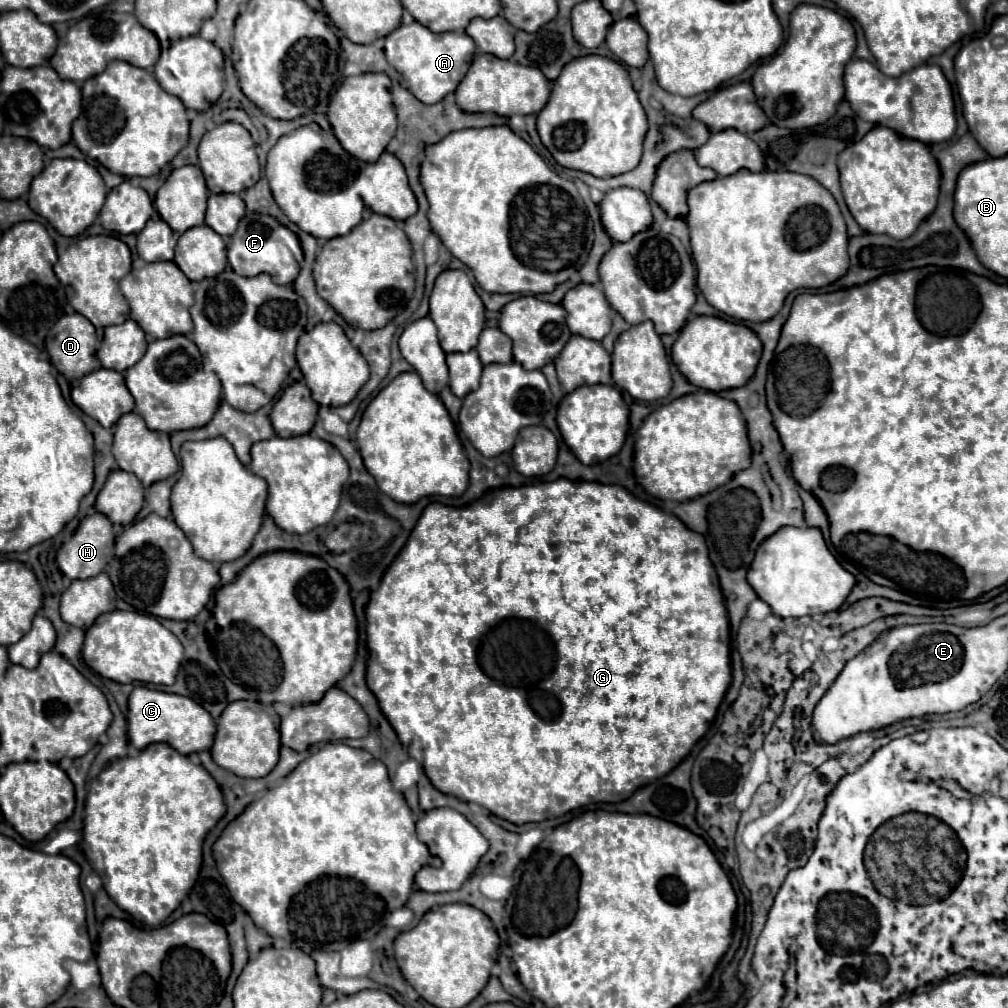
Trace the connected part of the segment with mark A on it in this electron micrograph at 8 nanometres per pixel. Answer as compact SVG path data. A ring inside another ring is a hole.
M413 21L411 25L399 25L393 33L385 37L385 55L391 67L403 77L405 87L421 103L437 103L447 93L453 93L459 81L465 77L473 55L475 43L465 33L431 33L421 23Z

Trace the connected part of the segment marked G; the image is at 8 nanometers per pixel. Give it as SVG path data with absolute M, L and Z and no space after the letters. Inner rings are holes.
M557 479L549 485L547 483L535 483L535 485L521 485L521 487L491 489L481 499L477 499L477 501L465 505L465 507L449 507L449 505L441 505L441 503L427 505L425 511L421 513L415 529L411 531L405 547L401 549L397 559L391 563L389 571L383 575L379 589L375 589L371 593L369 603L365 607L365 619L367 619L367 649L369 649L365 681L367 681L367 687L373 691L373 695L377 697L377 701L381 705L381 711L385 713L385 717L389 719L393 729L397 731L397 737L401 739L407 753L423 765L425 775L429 777L429 781L441 793L455 795L455 797L459 797L463 801L469 801L469 803L477 803L477 805L485 807L487 811L491 811L493 815L497 815L501 819L507 819L515 825L523 825L523 823L529 823L529 821L543 821L547 817L547 813L561 815L565 811L573 811L573 809L585 807L589 803L621 803L621 801L629 799L629 795L633 793L633 791L629 791L631 787L635 789L635 787L645 785L653 779L659 779L661 775L667 775L691 751L691 747L707 733L711 721L717 715L717 707L719 707L719 703L721 703L721 699L723 699L723 695L725 695L725 691L731 683L727 609L723 605L721 589L715 585L715 569L709 561L709 551L707 551L705 539L699 533L693 533L691 529L687 529L681 523L681 519L677 519L675 515L663 513L661 509L629 495L619 485L599 485L599 483L587 483L587 481L579 483L579 481ZM535 515L541 515L539 519L551 519L551 523L549 521L537 521L539 525L531 527L531 521L535 519Z

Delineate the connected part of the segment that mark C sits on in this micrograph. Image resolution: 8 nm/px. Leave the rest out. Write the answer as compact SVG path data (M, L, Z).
M135 687L129 695L127 735L137 749L145 749L151 743L169 743L181 755L189 755L213 745L215 721L199 703L193 703L193 699L147 687Z

